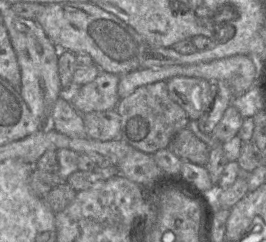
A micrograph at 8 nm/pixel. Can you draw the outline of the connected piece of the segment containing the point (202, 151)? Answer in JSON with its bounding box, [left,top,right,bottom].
[167,127,209,166]

